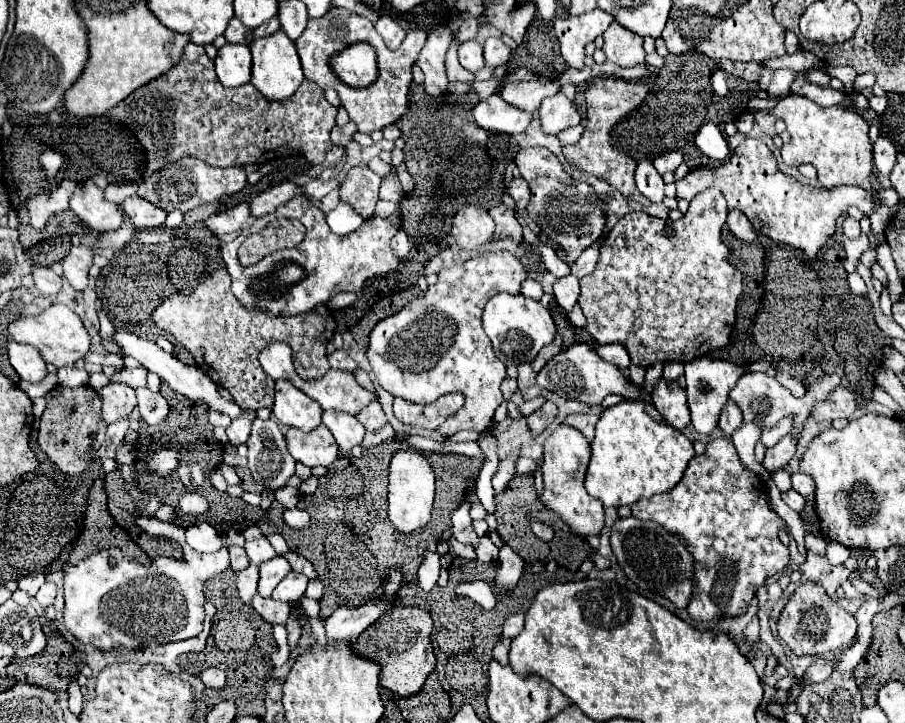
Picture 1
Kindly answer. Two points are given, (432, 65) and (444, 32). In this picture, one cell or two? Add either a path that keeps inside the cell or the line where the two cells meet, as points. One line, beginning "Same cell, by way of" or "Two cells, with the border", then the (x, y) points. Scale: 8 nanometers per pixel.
Same cell, by way of (435, 48)

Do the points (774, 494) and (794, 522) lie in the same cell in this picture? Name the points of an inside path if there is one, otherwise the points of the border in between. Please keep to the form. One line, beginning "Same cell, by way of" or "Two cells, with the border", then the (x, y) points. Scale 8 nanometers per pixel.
Same cell, by way of (792, 520)

